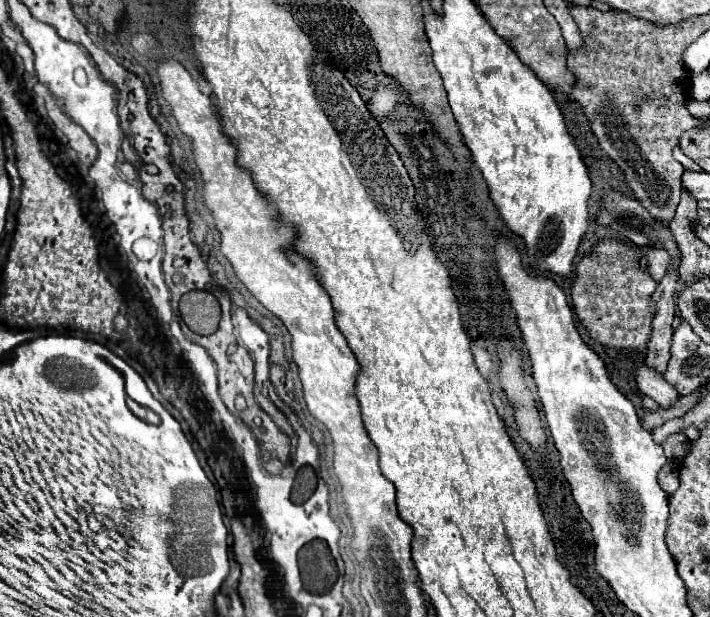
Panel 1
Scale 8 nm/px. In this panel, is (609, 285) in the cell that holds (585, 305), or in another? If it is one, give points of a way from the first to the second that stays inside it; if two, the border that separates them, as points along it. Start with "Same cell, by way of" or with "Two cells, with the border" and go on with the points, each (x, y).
Same cell, by way of (593, 292)

